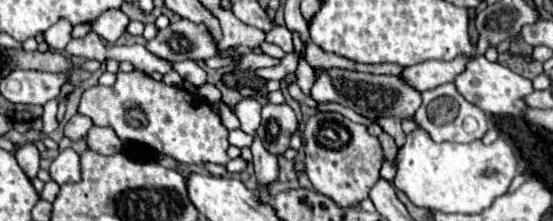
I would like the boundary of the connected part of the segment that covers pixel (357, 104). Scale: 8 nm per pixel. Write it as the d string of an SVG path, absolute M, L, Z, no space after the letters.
M323 69L323 73L319 71L311 89L311 97L315 101L343 103L345 107L351 107L353 111L365 117L371 117L371 111L377 117L389 117L389 115L401 117L405 133L417 127L413 121L407 121L407 117L411 117L421 105L421 93L413 91L413 87L405 87L405 83L401 83L401 79L393 75L371 75L371 73L357 73L347 69Z

